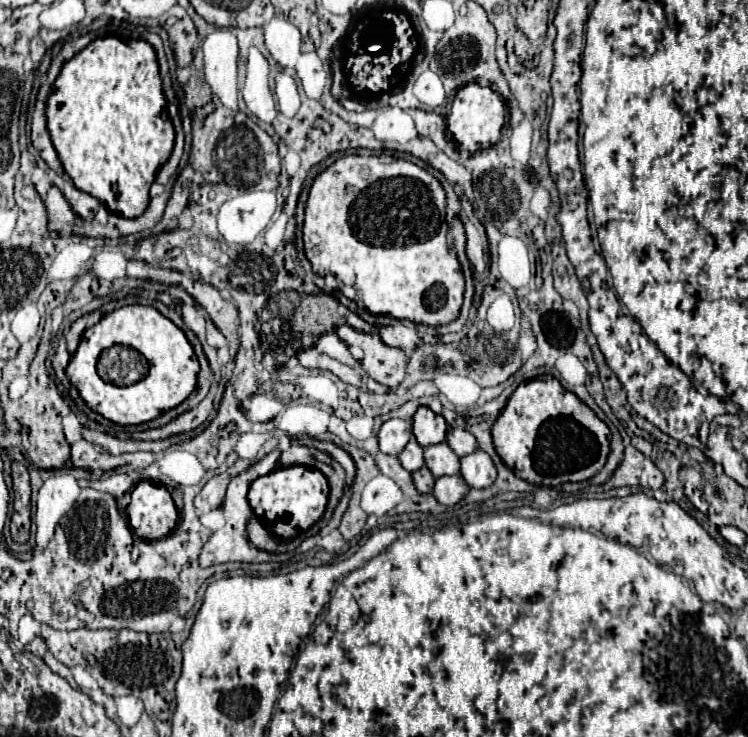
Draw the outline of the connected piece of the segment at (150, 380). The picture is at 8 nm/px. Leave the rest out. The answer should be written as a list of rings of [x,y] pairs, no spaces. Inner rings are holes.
[[[138,304],[118,308],[106,314],[96,326],[88,328],[82,334],[78,350],[72,354],[70,364],[66,368],[70,384],[78,388],[84,400],[88,400],[88,406],[94,412],[102,414],[106,420],[116,422],[120,426],[154,420],[160,414],[182,404],[196,386],[196,374],[198,374],[198,360],[184,332],[152,306],[138,306]],[[116,344],[126,344],[142,352],[142,356],[148,360],[148,376],[144,376],[144,380],[138,380],[130,386],[116,386],[104,382],[98,376],[96,360],[100,352]]]

